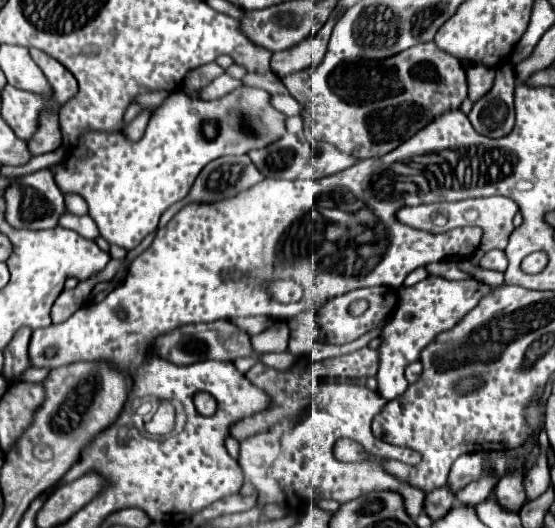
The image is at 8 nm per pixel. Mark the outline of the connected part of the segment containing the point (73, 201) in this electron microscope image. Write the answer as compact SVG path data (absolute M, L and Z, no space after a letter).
M66 194L64 198L66 198L66 208L68 208L68 212L78 214L78 216L88 214L88 206L86 206L86 202L84 202L80 196L76 196L76 194Z

